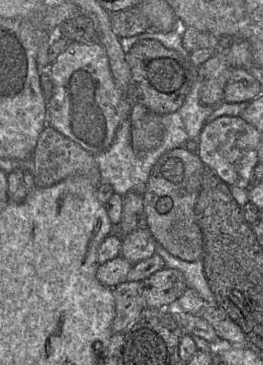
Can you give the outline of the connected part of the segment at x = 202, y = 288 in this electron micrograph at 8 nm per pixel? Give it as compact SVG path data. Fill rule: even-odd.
M157 241L155 253L164 260L166 268L177 269L184 275L187 288L193 289L203 299L205 306L217 306L204 274L202 258L194 262L181 260L171 255Z

